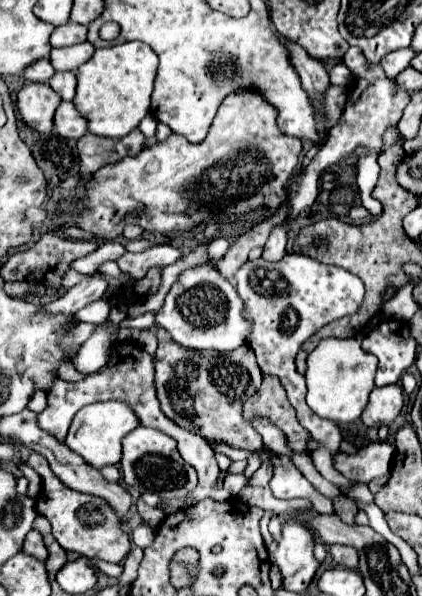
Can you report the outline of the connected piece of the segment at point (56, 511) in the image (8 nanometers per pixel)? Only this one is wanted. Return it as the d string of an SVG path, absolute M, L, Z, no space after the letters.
M31 454L27 464L41 476L41 492L35 498L35 508L45 516L53 526L55 540L71 552L77 552L87 558L99 558L109 564L119 564L132 548L129 536L123 532L123 522L111 508L111 504L99 496L81 494L61 484L61 480L51 472L47 460L39 454Z

